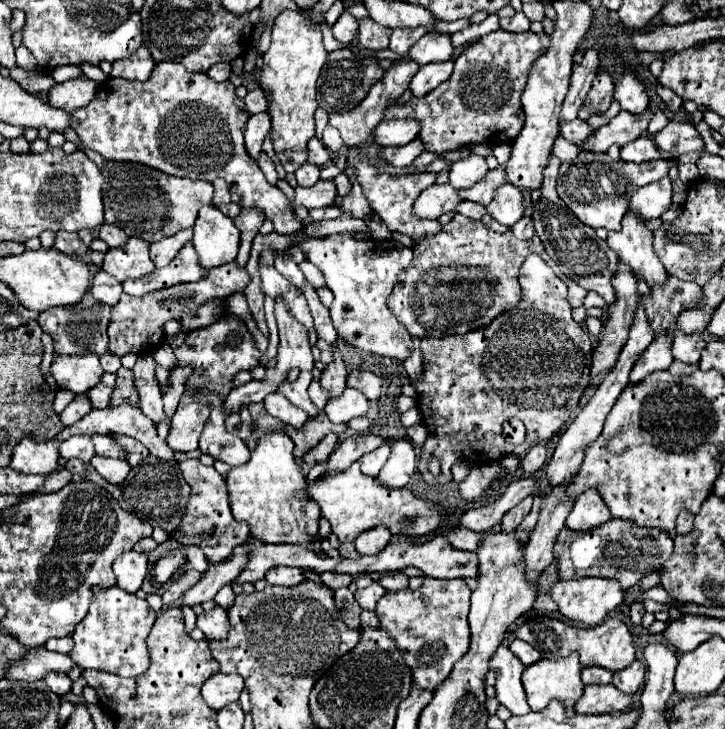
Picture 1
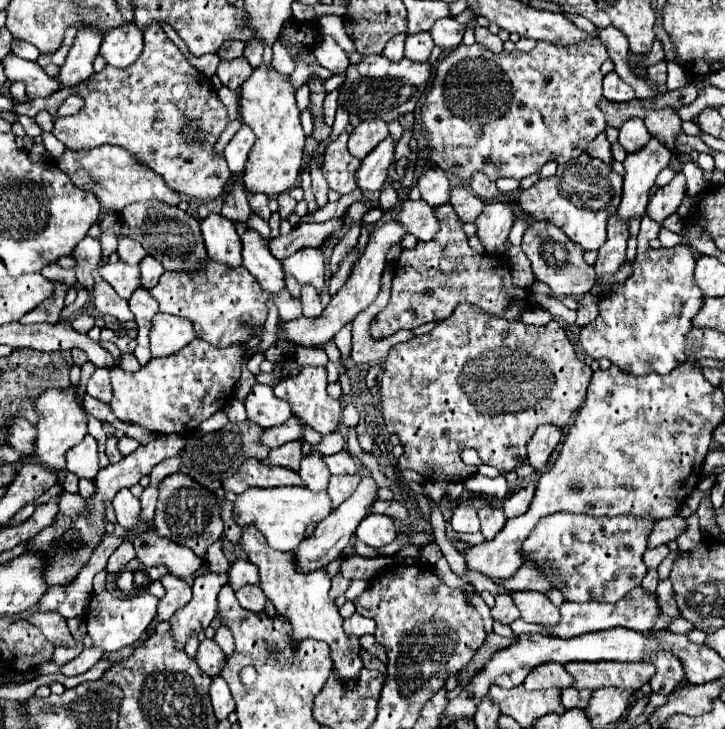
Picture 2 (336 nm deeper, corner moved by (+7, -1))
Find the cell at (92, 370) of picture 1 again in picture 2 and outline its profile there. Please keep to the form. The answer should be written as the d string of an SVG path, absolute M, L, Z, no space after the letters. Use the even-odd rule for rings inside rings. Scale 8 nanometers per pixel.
M97 369L91 375L91 379L87 383L87 393L93 395L93 397L97 397L97 399L101 399L101 401L105 401L105 403L109 403L109 399L111 399L109 369Z

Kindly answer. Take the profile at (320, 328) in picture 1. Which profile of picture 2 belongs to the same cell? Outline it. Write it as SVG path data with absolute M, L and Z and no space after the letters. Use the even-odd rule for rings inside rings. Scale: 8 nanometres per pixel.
M305 247L283 261L285 275L297 279L299 285L311 285L319 293L325 287L325 257L319 249Z

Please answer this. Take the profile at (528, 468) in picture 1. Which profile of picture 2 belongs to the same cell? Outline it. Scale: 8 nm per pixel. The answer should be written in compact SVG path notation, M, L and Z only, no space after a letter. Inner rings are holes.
M541 425L531 437L531 441L527 443L529 465L541 471L547 465L547 459L559 441L561 441L561 429L553 425Z

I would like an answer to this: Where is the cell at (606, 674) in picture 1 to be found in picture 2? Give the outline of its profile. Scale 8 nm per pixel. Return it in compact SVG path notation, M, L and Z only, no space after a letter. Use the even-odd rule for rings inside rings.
M567 687L567 689L563 689L563 693L561 693L561 701L563 701L565 709L573 709L573 707L583 709L583 707L587 707L591 695L593 695L593 691L589 691L589 689Z

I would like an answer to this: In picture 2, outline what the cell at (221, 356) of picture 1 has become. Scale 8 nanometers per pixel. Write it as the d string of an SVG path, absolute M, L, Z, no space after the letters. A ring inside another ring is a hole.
M193 339L175 355L151 359L137 373L125 373L121 367L113 367L111 411L117 419L141 425L153 433L177 433L189 437L201 421L225 407L241 377L245 351L247 347L243 343L217 349L203 339Z

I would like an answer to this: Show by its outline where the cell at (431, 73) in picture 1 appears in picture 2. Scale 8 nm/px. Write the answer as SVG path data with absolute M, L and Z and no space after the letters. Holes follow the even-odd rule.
M389 135L387 139L383 139L375 149L373 153L369 153L359 171L357 171L357 185L359 189L367 189L367 191L375 191L375 189L381 189L383 181L387 179L387 169L393 161L393 155L395 155L395 139Z

